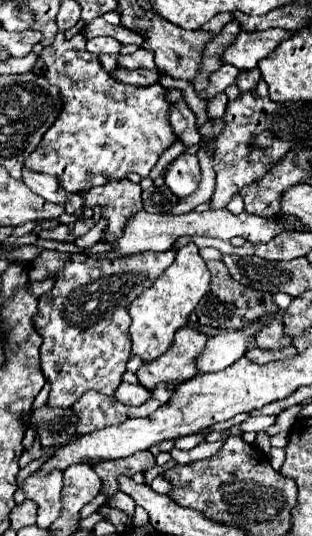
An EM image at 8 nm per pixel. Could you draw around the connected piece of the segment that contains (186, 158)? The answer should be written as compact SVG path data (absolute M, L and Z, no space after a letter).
M183 153L179 155L171 165L165 175L165 185L179 197L187 197L197 191L201 181L201 167L199 161L193 153Z

